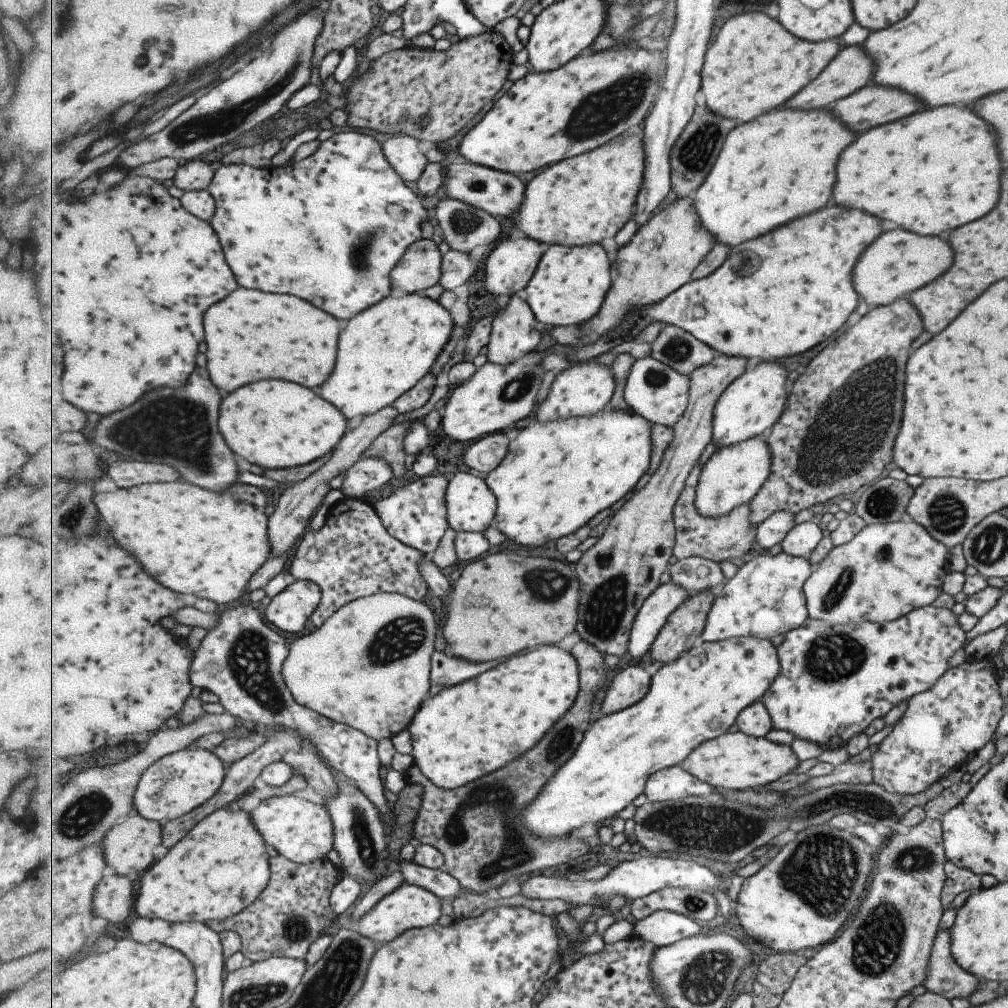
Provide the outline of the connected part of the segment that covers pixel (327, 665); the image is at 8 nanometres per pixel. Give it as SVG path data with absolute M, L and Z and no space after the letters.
M377 593L358 598L340 608L321 628L290 644L283 678L300 705L320 712L333 722L356 728L375 740L392 739L410 727L421 704L429 698L435 634L437 624L433 610L413 597L399 593Z

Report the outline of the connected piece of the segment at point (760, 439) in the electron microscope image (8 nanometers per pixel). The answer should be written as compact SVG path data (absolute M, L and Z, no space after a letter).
M766 435L755 436L745 442L717 449L702 469L696 494L697 510L709 518L731 514L741 504L756 498L761 487L771 476L772 464L773 452Z

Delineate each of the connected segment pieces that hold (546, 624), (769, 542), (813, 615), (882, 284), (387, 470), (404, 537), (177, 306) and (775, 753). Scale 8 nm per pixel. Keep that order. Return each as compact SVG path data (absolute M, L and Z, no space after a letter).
M499 552L470 562L460 572L460 577L454 583L453 596L445 603L448 613L443 630L449 644L447 652L457 658L475 663L501 661L503 658L521 654L529 648L541 647L543 644L557 644L567 634L573 634L575 626L579 624L581 606L579 580L577 574L571 570L571 566L565 562L521 556L517 552Z
M783 510L775 512L773 516L769 516L765 522L761 522L758 528L758 542L765 552L771 550L773 546L781 544L787 534L795 528L795 514Z
M911 519L892 523L863 525L863 528L845 542L833 546L827 556L818 562L804 584L808 600L809 619L829 620L833 625L849 623L886 623L905 616L911 610L931 605L942 592L942 580L947 573L947 547Z
M895 228L879 234L873 244L861 252L861 260L857 260L853 266L851 282L855 294L861 296L869 308L883 306L933 282L951 266L951 262L951 248L943 240L933 236L917 236Z
M362 458L345 472L342 493L346 497L363 499L377 493L393 478L391 464L383 458Z
M440 474L425 478L412 477L396 489L387 498L378 498L375 503L377 514L385 523L385 528L403 544L408 544L431 556L439 542L443 540L448 524L447 487L450 480Z
M141 176L133 180L125 180L123 184L111 188L109 192L95 194L83 202L73 204L71 194L59 194L57 196L57 185L47 185L47 192L43 184L33 184L39 188L39 204L35 208L33 220L31 220L31 239L26 246L31 246L33 242L37 244L35 248L35 274L37 274L37 288L39 288L39 304L41 312L47 314L47 324L55 324L55 314L61 316L61 336L65 336L67 344L67 360L65 360L65 376L63 376L63 388L65 388L65 400L75 404L79 410L91 414L99 414L105 417L117 411L121 411L128 406L133 406L149 390L159 388L159 386L175 386L181 388L189 380L191 372L197 368L197 352L199 352L199 342L205 338L203 332L203 314L207 308L211 308L215 302L227 298L239 284L235 280L233 270L229 268L223 248L219 242L218 233L213 230L213 226L203 218L193 216L180 198L174 198L165 188L163 180Z
M729 732L701 744L680 765L699 780L718 788L746 791L761 789L793 773L800 761L790 745L778 744L765 737L747 736L745 732Z

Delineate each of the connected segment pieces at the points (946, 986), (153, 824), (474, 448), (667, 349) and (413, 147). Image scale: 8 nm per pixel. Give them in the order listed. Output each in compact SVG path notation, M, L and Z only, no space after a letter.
M949 929L938 930L930 948L927 974L921 986L949 1001L951 998L971 996L979 981L953 962L949 952Z
M132 813L113 827L104 840L107 864L113 867L115 873L137 880L155 862L155 848L164 842L164 828L157 820Z
M504 432L484 436L465 449L463 461L471 470L489 474L501 466L509 454L509 445Z
M664 325L659 338L651 344L651 354L661 362L689 376L697 368L711 364L716 351L693 333L675 325Z
M393 135L383 143L384 153L403 180L417 182L429 166L427 156L419 150L416 138Z

